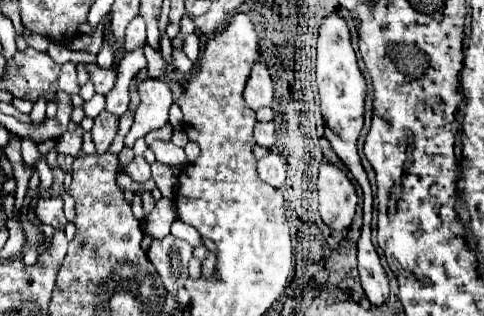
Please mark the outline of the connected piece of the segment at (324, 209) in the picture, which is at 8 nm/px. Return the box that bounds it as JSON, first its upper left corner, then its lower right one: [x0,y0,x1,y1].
[319,164,357,230]

